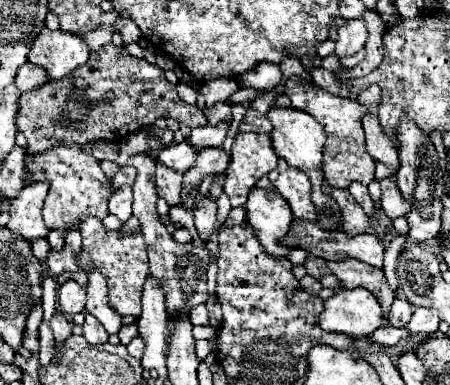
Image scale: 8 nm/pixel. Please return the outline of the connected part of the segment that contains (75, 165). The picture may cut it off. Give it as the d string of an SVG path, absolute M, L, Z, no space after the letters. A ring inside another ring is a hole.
M56 145L44 153L24 155L24 167L32 181L50 183L42 215L48 229L58 231L62 237L66 237L72 229L78 229L88 217L104 219L108 215L108 199L114 195L112 181L100 169L100 161L86 153L80 145Z

